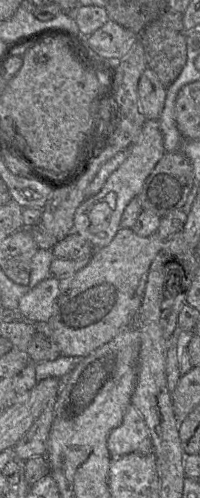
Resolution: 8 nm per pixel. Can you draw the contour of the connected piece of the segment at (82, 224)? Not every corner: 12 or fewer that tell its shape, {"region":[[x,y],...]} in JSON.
{"region":[[146,119],[126,160],[76,209],[73,231],[109,245],[165,152]]}

